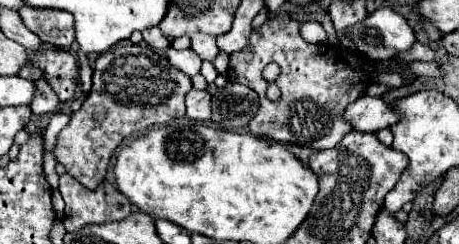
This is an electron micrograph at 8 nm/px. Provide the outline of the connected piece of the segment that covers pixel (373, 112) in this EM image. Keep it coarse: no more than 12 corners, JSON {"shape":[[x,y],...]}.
{"shape":[[362,95],[346,107],[356,131],[376,133],[400,121],[380,97]]}

